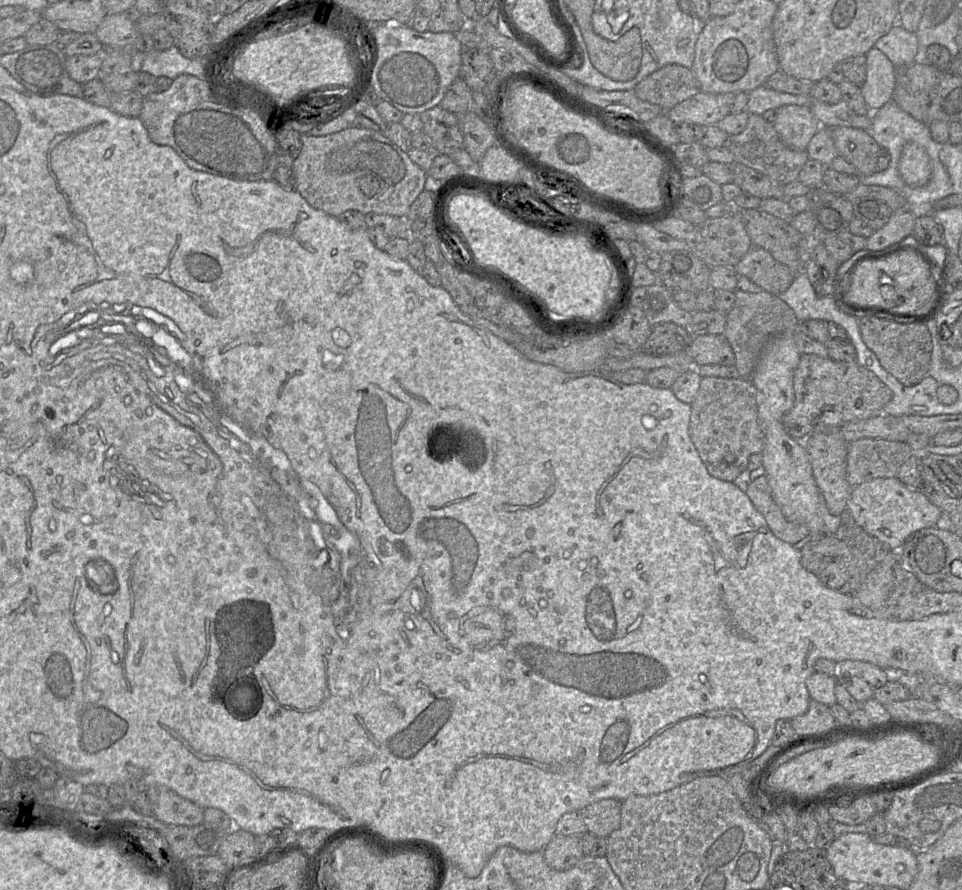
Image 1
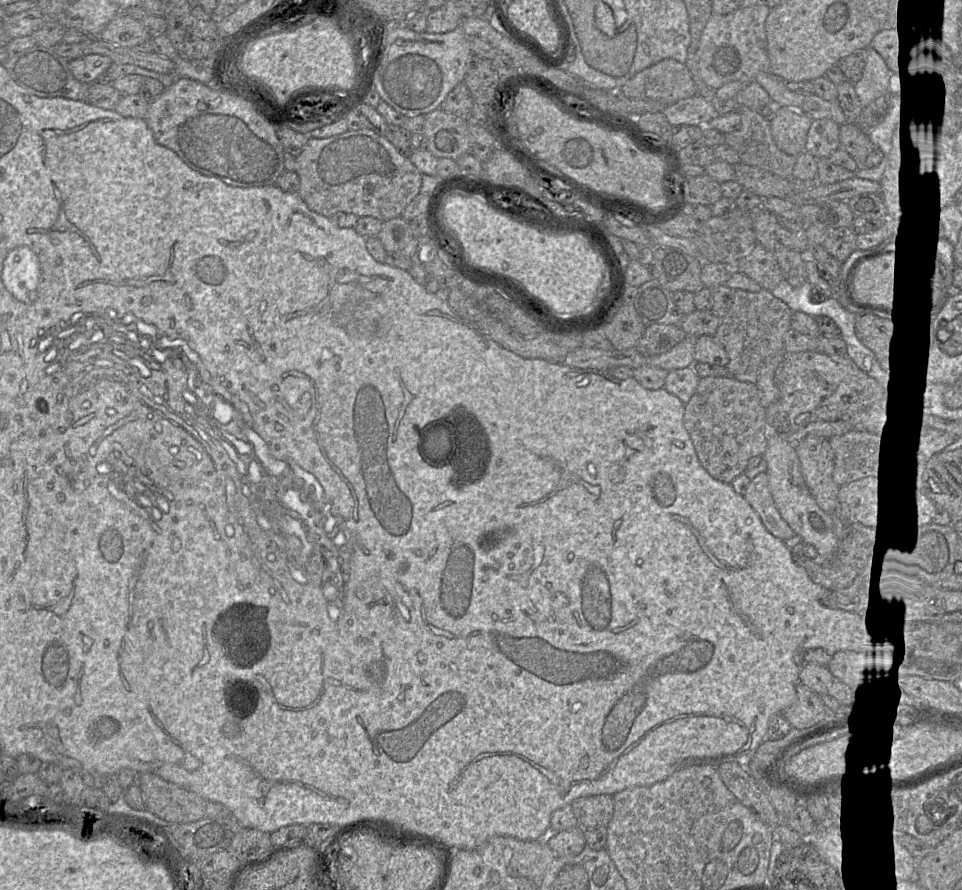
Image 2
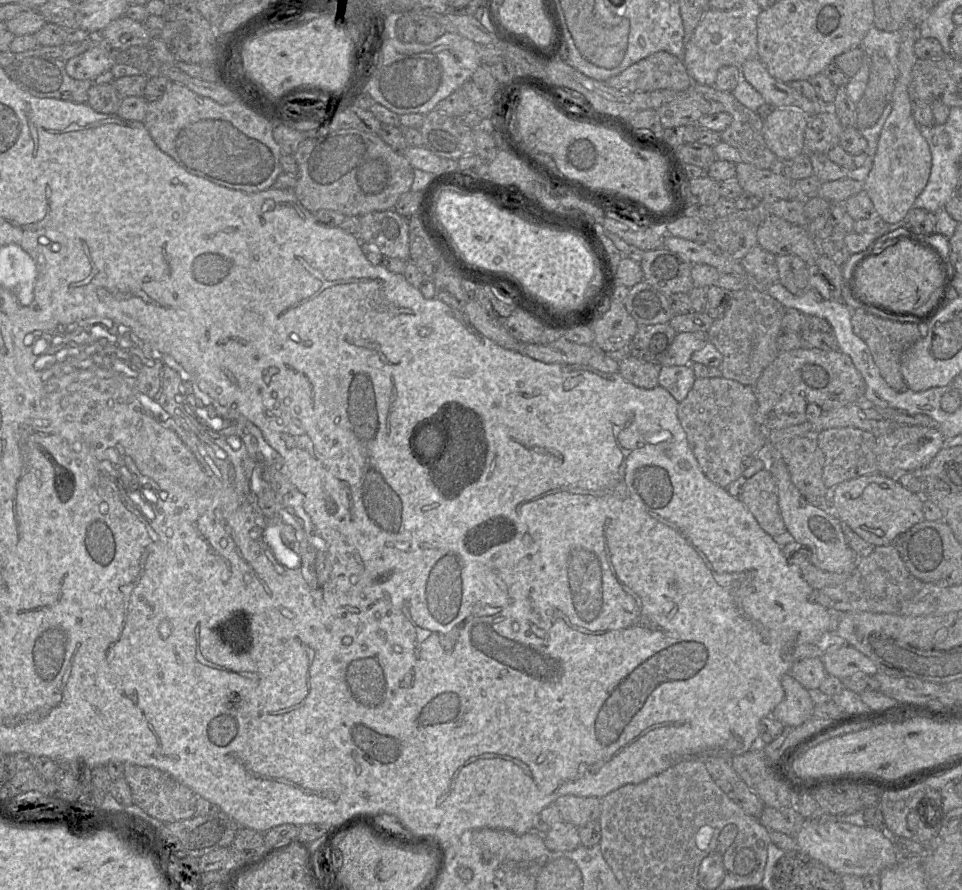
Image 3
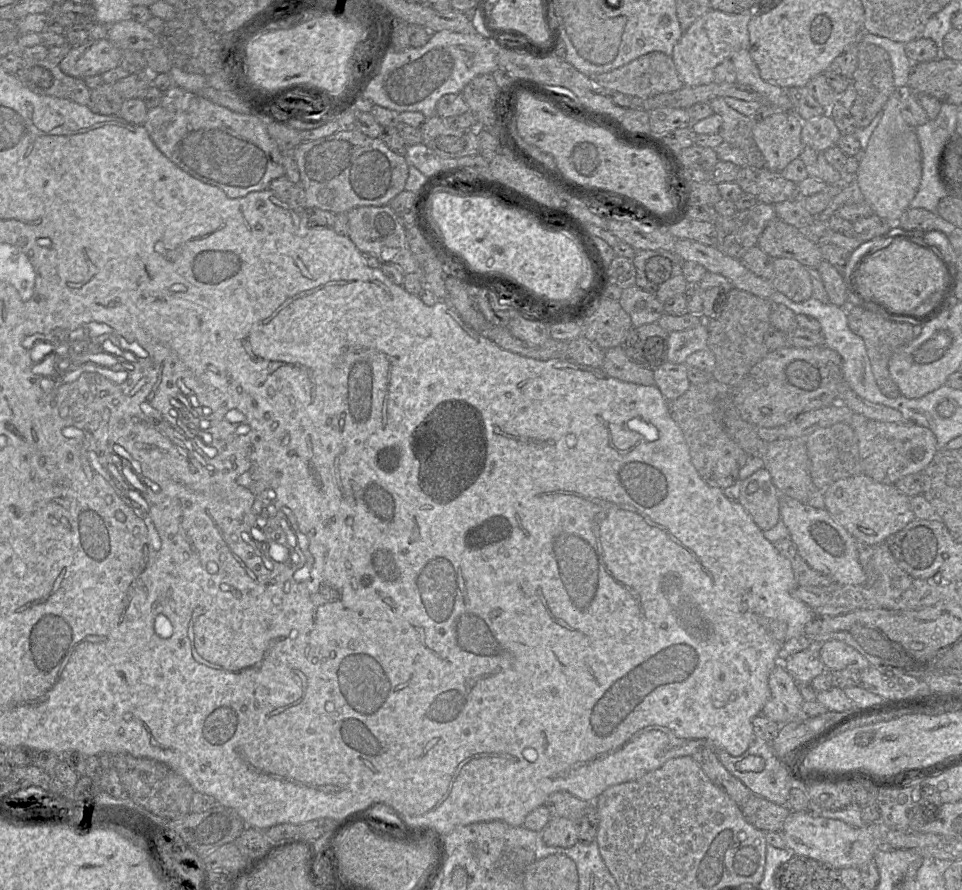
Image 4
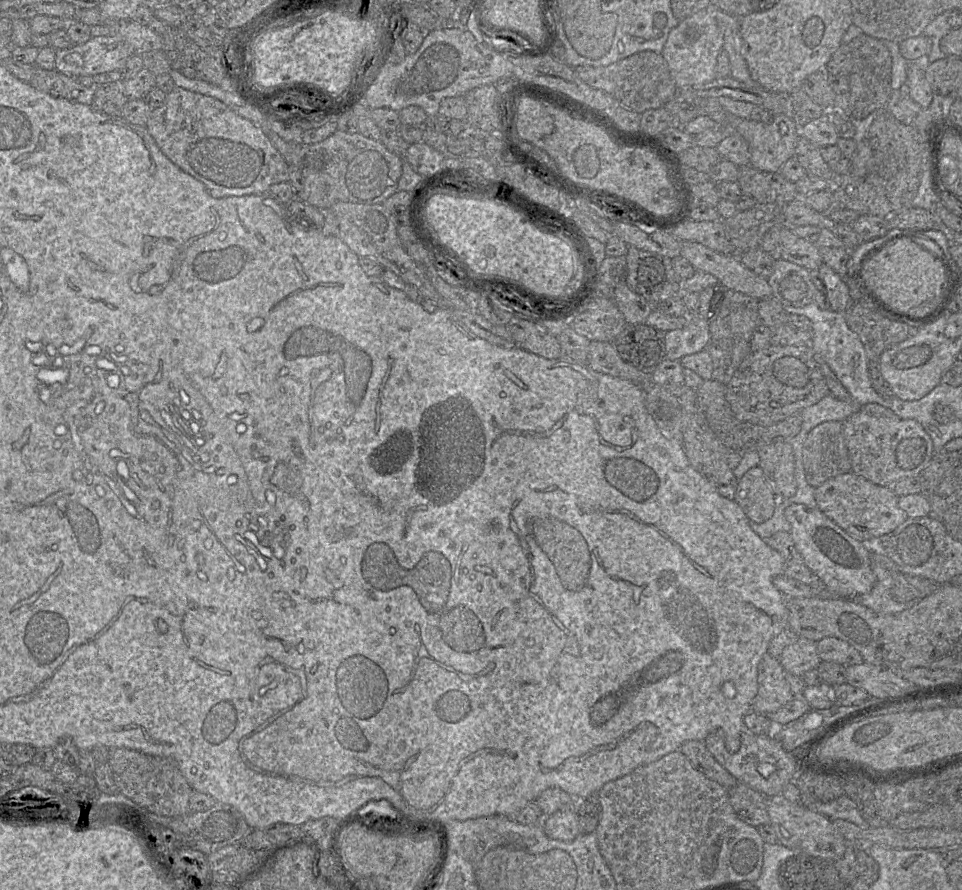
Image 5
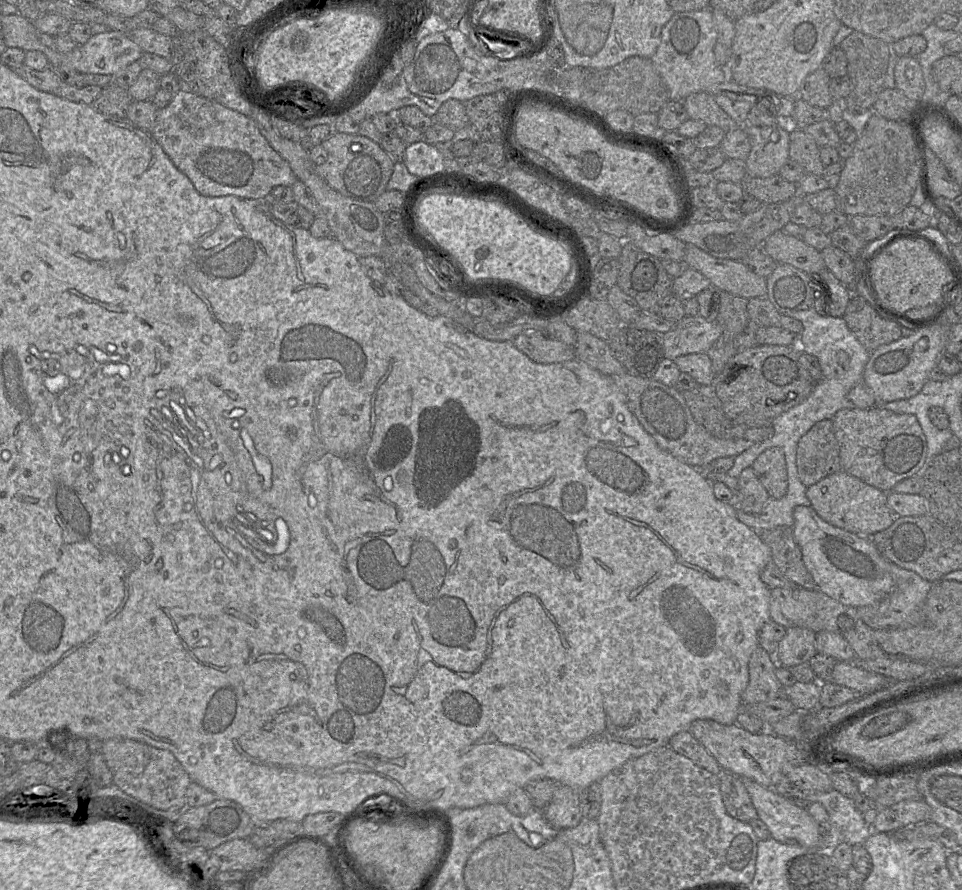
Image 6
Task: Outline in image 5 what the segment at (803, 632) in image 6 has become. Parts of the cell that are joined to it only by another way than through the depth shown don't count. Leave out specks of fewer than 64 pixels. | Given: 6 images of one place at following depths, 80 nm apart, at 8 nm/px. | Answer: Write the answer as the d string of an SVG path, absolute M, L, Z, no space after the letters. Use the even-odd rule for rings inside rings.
M800 637L783 649L779 662L785 671L801 677L805 672L816 669L821 662L817 642Z

